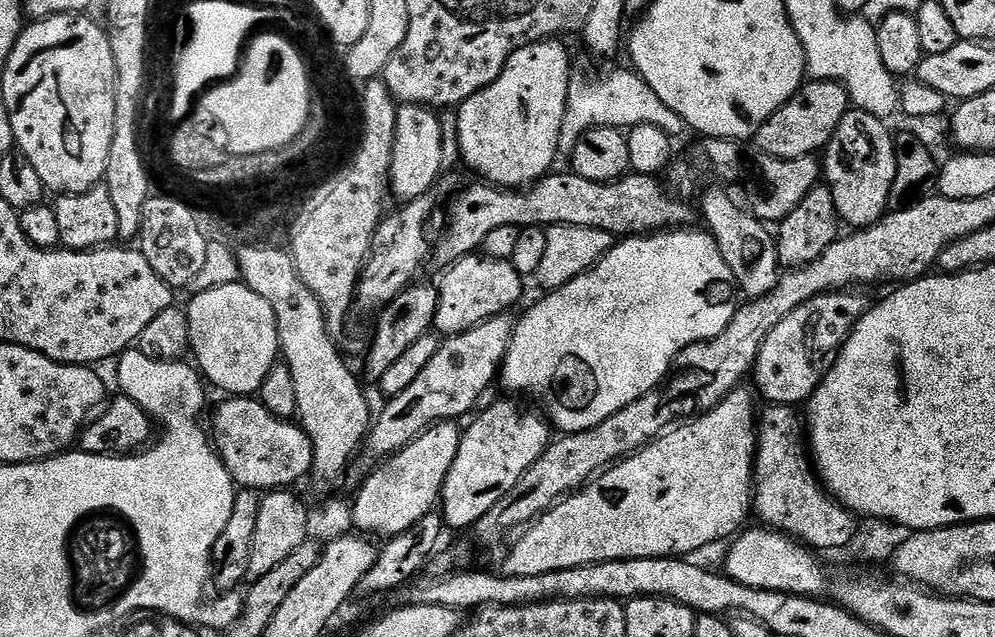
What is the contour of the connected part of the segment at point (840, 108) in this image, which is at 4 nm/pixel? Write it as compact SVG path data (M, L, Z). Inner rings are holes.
M809 79L786 106L782 106L764 123L754 137L754 144L765 156L782 160L793 160L803 156L816 156L823 153L832 140L838 122L849 112L850 103L847 90L838 81Z

